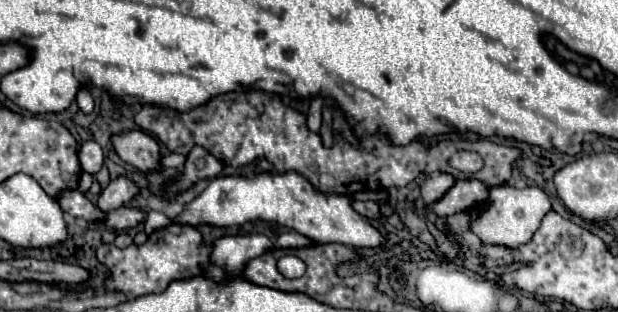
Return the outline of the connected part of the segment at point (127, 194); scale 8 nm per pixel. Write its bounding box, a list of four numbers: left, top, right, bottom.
[97,176,139,212]

